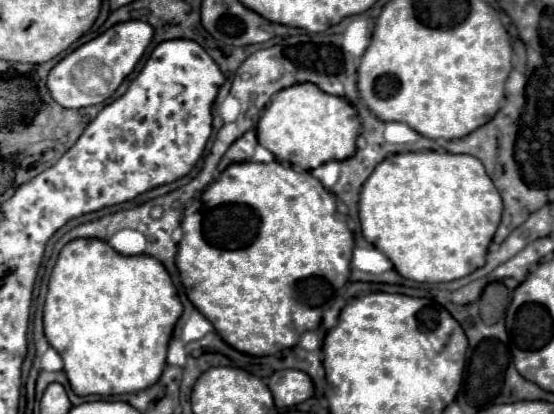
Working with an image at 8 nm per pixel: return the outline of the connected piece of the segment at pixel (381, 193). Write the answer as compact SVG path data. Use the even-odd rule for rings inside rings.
M406 152L382 160L368 176L360 192L362 235L394 264L396 272L414 282L450 282L484 266L488 244L502 216L502 198L486 174L482 162L468 154Z

